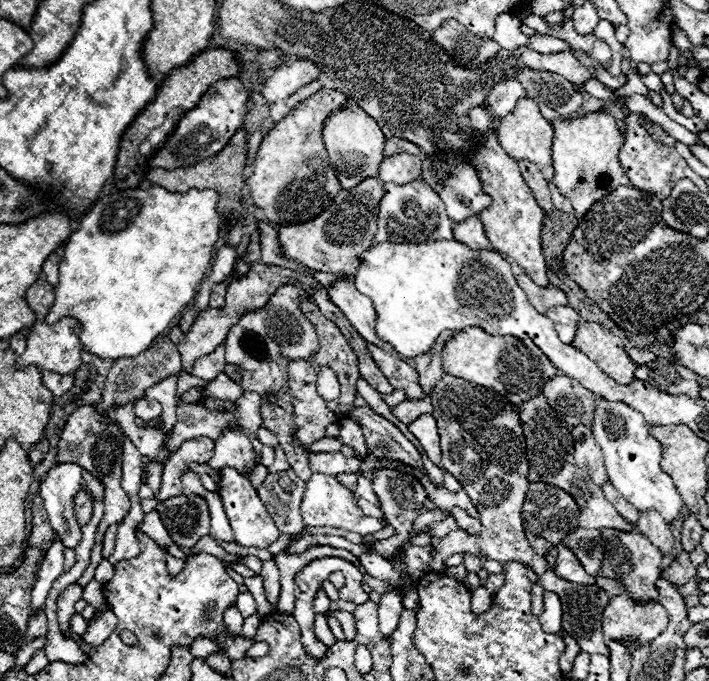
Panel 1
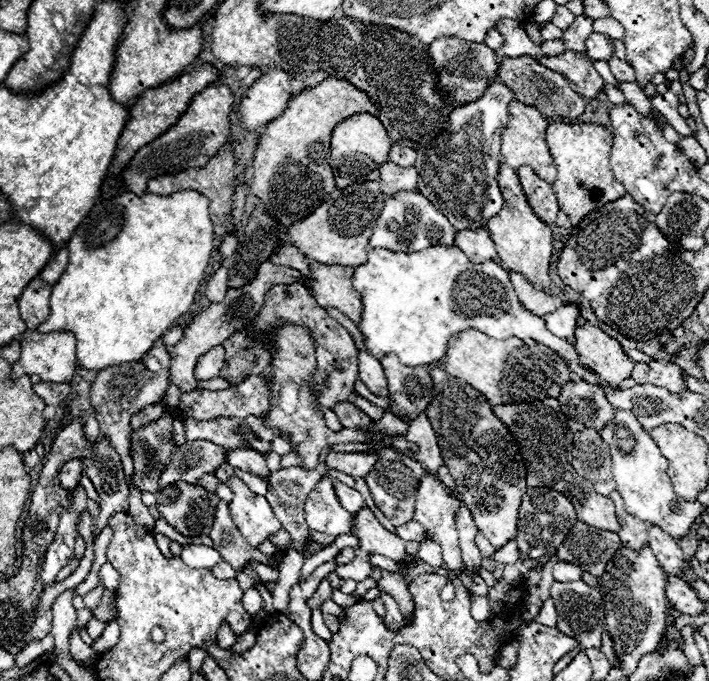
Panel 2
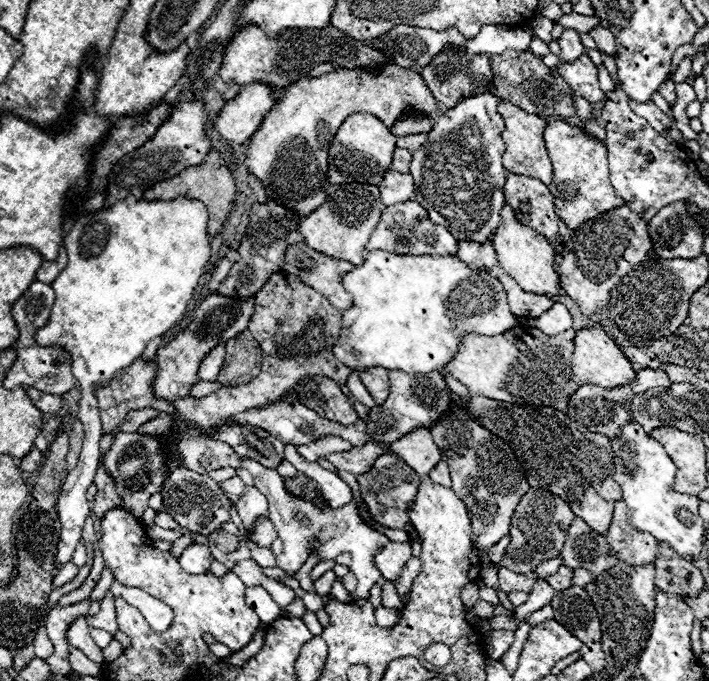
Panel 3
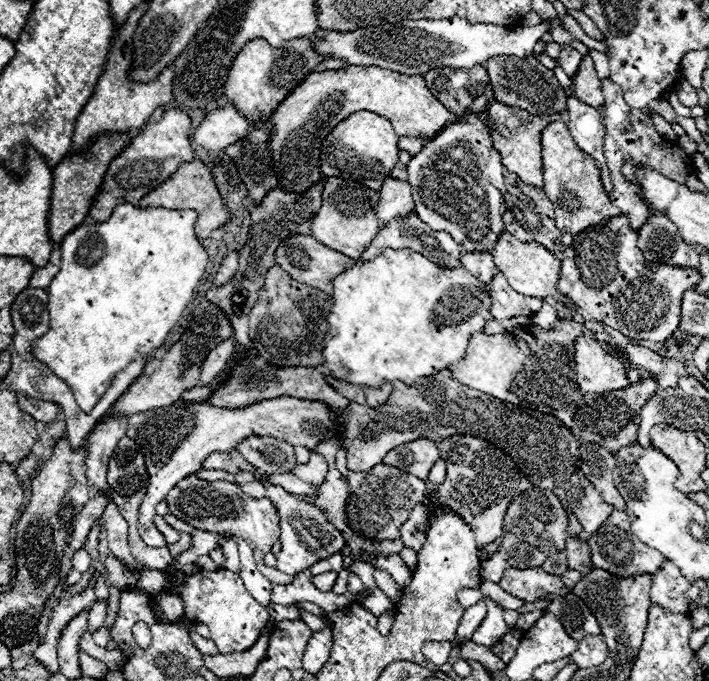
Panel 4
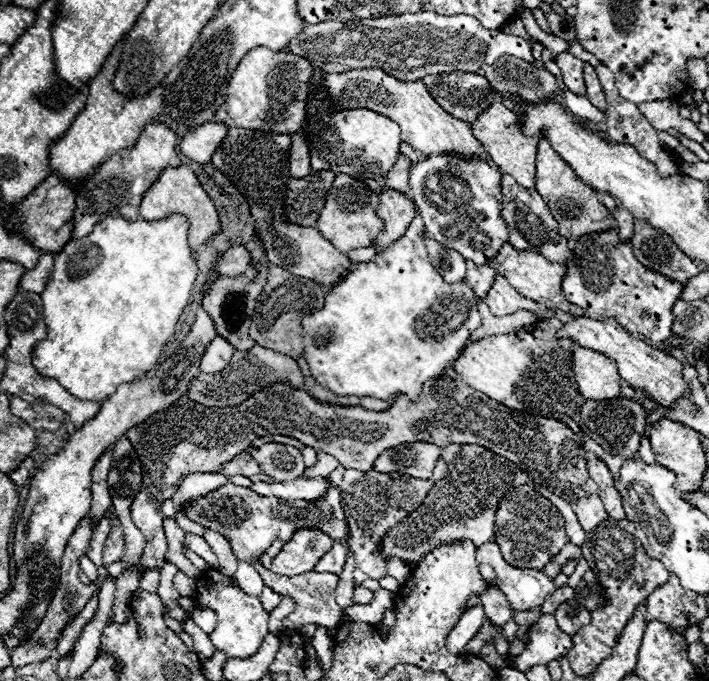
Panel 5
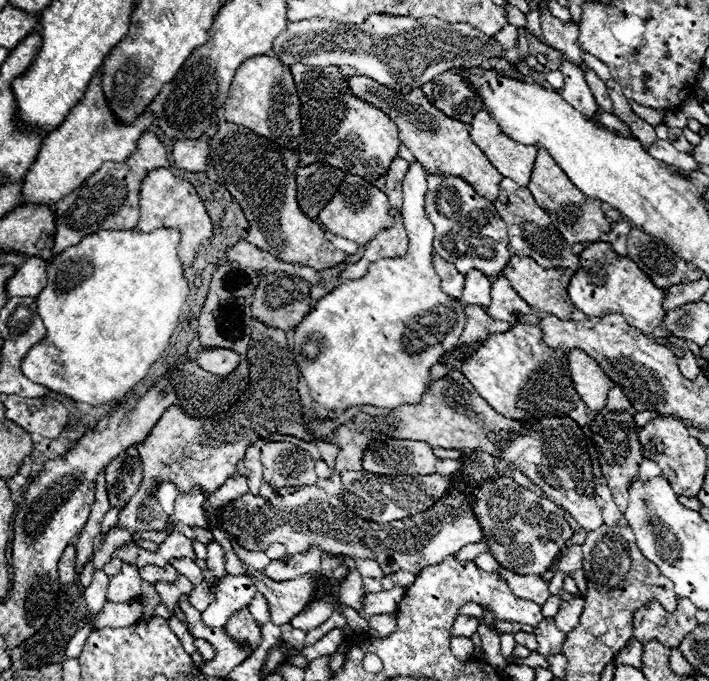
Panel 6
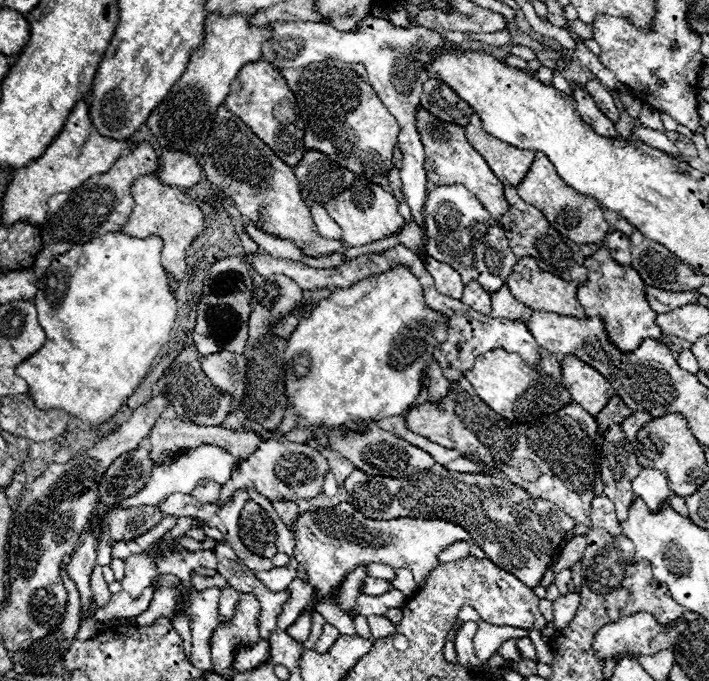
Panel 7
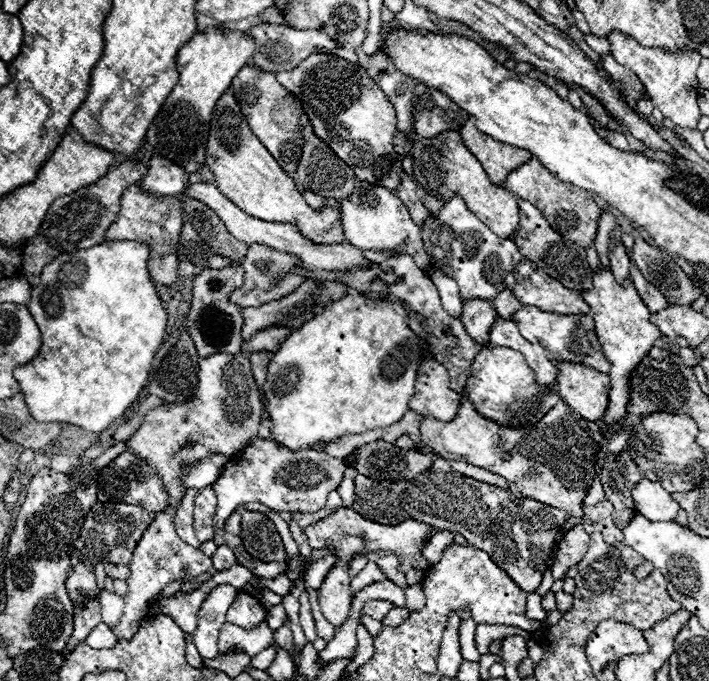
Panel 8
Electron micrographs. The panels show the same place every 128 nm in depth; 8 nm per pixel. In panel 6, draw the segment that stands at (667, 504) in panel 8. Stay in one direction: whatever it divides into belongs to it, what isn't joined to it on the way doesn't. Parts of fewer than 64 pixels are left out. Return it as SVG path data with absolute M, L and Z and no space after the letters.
M642 458L642 462L640 462L640 478L652 478L652 476L662 476L660 466L654 460Z

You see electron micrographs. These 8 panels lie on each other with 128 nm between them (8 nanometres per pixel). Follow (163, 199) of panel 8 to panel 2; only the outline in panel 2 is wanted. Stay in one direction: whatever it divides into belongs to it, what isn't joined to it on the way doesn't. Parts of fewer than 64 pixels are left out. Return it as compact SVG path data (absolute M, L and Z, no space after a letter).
M226 142L222 146L222 150L210 158L210 162L204 168L190 168L178 174L166 174L166 176L156 176L148 182L148 190L154 194L162 194L168 196L172 192L180 192L180 190L198 190L202 192L206 198L210 198L210 218L214 224L214 232L216 236L226 236L232 232L234 222L232 222L232 204L234 204L234 182L236 182L236 156L232 152L232 144Z

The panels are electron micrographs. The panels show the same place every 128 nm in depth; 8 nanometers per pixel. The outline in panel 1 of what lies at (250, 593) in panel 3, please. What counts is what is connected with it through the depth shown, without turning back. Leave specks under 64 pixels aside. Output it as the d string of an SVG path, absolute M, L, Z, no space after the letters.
M250 592L238 594L236 606L238 606L238 610L240 610L240 614L242 614L244 618L248 618L248 616L252 616L252 614L256 612L256 602L254 602L254 598L252 598Z

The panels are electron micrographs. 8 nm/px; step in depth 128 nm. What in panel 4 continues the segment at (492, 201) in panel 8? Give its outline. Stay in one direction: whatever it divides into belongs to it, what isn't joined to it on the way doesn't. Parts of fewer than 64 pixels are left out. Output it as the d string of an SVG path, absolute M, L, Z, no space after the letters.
M346 66L342 70L312 72L292 90L286 102L282 102L266 122L272 130L268 148L278 188L302 194L322 182L320 148L324 138L346 116L360 110L368 110L390 120L398 136L420 136L424 140L432 138L442 126L446 126L446 122L454 122L456 118L456 114L448 112L432 96L424 76L420 74L406 76L380 66Z

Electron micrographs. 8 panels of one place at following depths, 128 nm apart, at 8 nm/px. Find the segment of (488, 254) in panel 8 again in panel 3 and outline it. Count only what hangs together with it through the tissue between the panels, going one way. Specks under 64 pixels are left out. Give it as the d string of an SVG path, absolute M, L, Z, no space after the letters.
M492 92L466 98L456 108L438 116L428 132L428 140L412 152L410 174L416 182L416 200L426 206L432 222L446 226L458 240L470 238L472 242L486 242L498 222L502 222L502 186L508 172L502 166L506 146L500 140L504 118L498 112L498 102L500 98Z

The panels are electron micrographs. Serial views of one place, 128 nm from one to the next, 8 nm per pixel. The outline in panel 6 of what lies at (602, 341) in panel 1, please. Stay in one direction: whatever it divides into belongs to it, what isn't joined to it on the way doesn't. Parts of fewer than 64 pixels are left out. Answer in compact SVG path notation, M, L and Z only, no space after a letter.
M578 348L568 352L568 366L570 366L574 388L580 394L580 398L594 414L600 412L606 404L608 392L612 390L614 382L600 368L600 364L594 362L594 358L590 358L586 352Z

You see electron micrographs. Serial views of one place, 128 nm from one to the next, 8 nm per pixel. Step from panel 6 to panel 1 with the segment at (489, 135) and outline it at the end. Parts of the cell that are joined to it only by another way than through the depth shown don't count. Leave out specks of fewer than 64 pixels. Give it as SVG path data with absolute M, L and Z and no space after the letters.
M520 98L520 102L514 106L510 114L500 118L496 126L498 142L510 154L514 160L530 160L538 164L544 178L550 182L554 178L554 166L552 166L552 140L554 140L554 128L552 124L540 114L538 104L530 98Z

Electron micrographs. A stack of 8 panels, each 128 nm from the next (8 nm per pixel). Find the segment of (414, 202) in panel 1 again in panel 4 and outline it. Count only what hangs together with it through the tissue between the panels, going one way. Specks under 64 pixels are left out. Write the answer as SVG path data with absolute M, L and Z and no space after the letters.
M408 214L404 218L394 218L390 220L380 232L378 236L372 240L372 244L362 252L362 262L378 256L384 248L392 248L392 250L400 250L400 248L410 248L418 254L422 254L424 258L432 260L432 262L438 262L446 268L454 268L454 266L460 266L460 254L462 254L462 246L456 244L452 240L452 236L448 232L436 232L436 230L430 230L430 226L426 226L416 214Z

